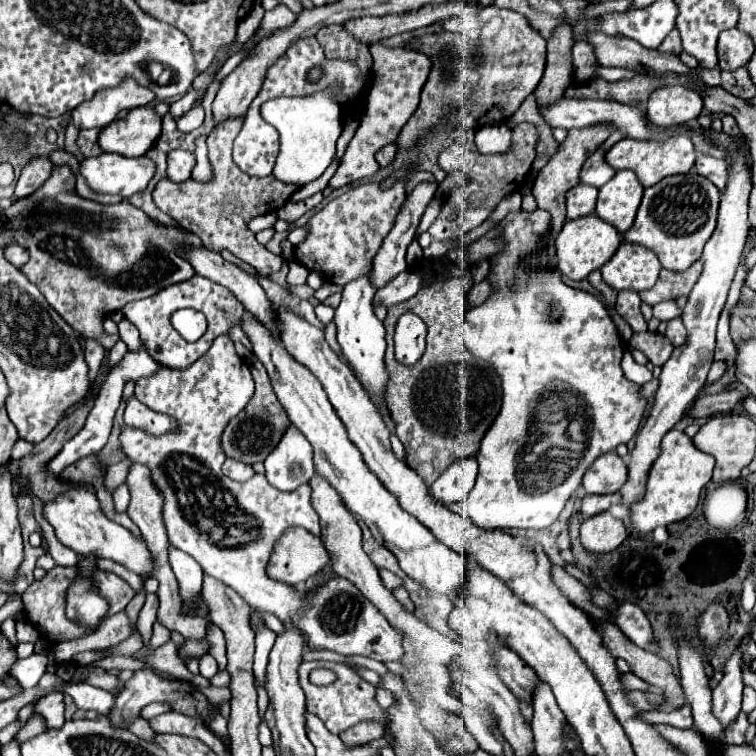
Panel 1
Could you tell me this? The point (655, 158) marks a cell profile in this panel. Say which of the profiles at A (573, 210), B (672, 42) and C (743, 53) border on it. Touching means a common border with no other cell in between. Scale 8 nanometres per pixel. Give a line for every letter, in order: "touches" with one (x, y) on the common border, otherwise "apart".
A: apart
B: apart
C: apart

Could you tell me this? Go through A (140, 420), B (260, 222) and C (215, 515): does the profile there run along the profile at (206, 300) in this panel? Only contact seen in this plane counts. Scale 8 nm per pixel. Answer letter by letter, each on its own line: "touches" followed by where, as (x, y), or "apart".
A: apart
B: apart
C: touches (197, 358)

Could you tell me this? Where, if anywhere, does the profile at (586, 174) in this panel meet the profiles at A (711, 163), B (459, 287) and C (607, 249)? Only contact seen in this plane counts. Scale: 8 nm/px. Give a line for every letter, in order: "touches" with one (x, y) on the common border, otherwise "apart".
A: apart
B: apart
C: apart

